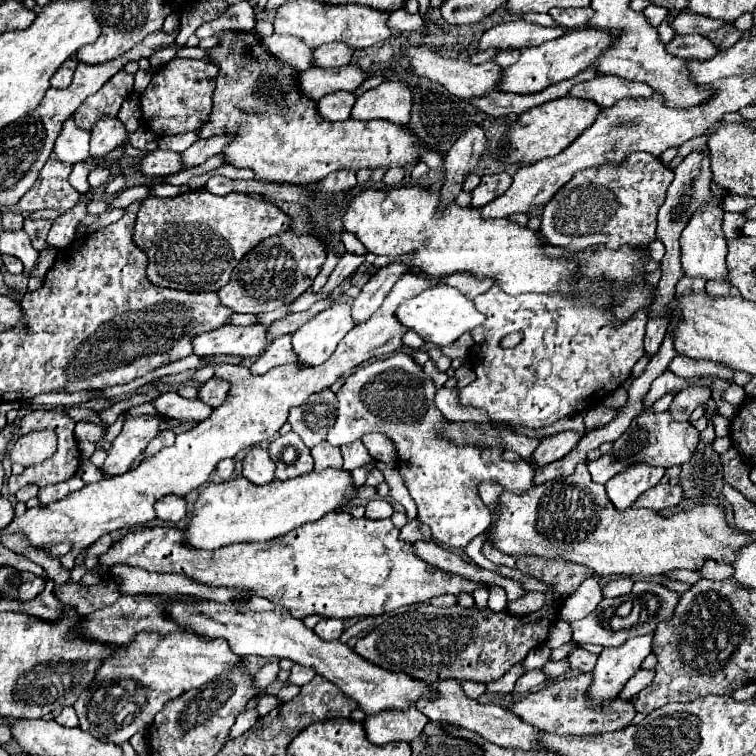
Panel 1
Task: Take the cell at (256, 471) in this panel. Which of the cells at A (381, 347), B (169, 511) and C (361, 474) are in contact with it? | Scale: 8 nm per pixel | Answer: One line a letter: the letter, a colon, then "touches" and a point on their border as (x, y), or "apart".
A: touches (256, 445)
B: apart
C: apart

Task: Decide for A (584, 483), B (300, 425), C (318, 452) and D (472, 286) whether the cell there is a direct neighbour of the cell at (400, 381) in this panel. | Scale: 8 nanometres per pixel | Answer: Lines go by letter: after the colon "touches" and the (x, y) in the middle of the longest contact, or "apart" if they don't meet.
A: touches (518, 493)
B: touches (335, 416)
C: touches (332, 445)
D: apart

